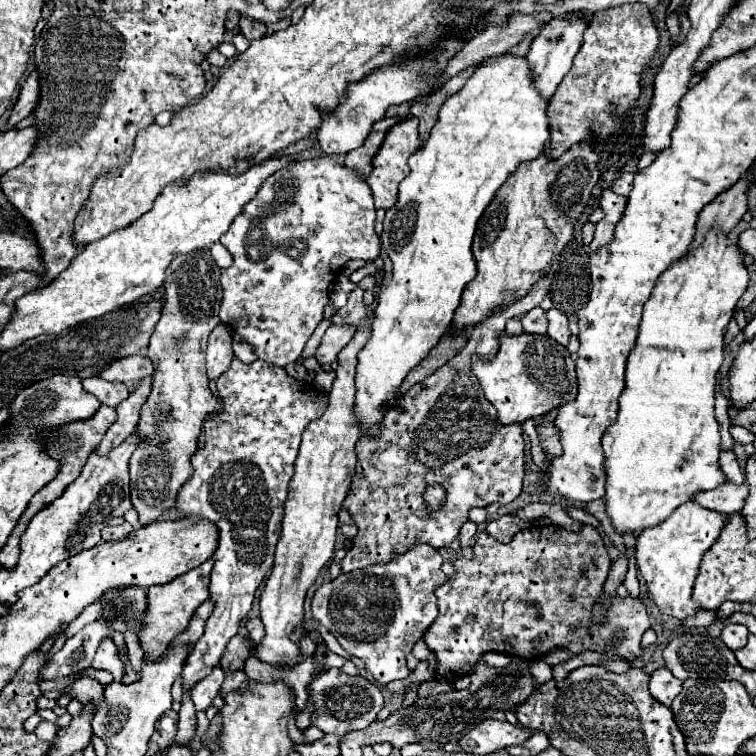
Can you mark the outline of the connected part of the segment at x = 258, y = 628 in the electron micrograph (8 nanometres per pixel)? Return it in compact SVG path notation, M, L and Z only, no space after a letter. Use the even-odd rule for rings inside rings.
M259 617L247 621L247 637L249 637L253 643L259 643L259 641L265 637L265 629L263 629L263 623L261 623Z

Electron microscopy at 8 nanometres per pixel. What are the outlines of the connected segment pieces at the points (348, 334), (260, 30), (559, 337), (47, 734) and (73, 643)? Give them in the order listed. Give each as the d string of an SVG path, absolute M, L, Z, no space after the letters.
M331 325L325 331L325 335L321 339L321 345L319 345L317 353L315 353L317 361L321 365L325 365L325 363L331 365L333 361L337 361L339 351L353 339L353 335L355 335L355 327L353 325Z
M241 19L239 21L239 27L241 27L241 33L253 41L253 39L261 39L267 31L267 27L263 23L255 23L255 21L249 21L249 19Z
M549 309L547 311L547 319L549 319L549 327L547 327L547 335L555 341L559 341L561 345L569 343L569 321L567 315L557 311L557 309Z
M41 721L35 729L35 735L39 739L55 739L55 733L57 733L57 729L55 729L55 723L51 723L51 721Z
M93 621L85 625L75 637L67 639L61 651L57 651L41 669L39 681L67 677L71 673L79 673L81 669L91 667L93 655L105 635L111 633L111 621Z

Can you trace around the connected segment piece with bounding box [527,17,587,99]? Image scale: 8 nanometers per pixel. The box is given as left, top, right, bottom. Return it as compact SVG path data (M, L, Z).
M555 17L543 27L541 35L533 39L533 43L529 47L529 53L527 53L527 63L533 67L533 81L535 81L535 87L539 89L539 93L541 93L541 97L551 99L557 85L563 81L567 71L571 69L573 57L577 55L581 43L583 43L583 31L585 29L587 29L587 25L579 19L567 21L565 17Z

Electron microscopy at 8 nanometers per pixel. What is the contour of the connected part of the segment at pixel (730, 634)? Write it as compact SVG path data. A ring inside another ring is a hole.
M729 623L723 627L721 631L721 641L731 649L731 651L737 651L737 649L743 649L743 645L747 643L747 627L745 625L735 625L735 623Z

